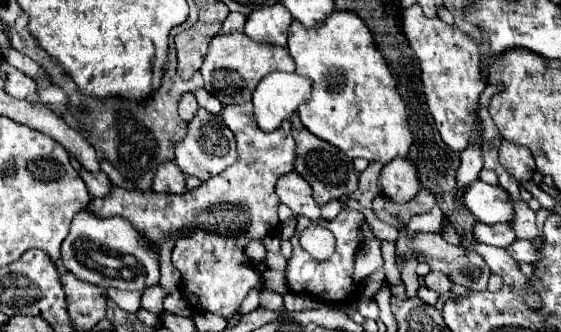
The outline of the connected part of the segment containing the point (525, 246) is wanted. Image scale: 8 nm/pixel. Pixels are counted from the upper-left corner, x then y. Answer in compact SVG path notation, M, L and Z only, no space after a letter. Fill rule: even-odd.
M516 239L514 245L508 245L506 251L520 263L536 263L538 261L538 249L530 241Z

